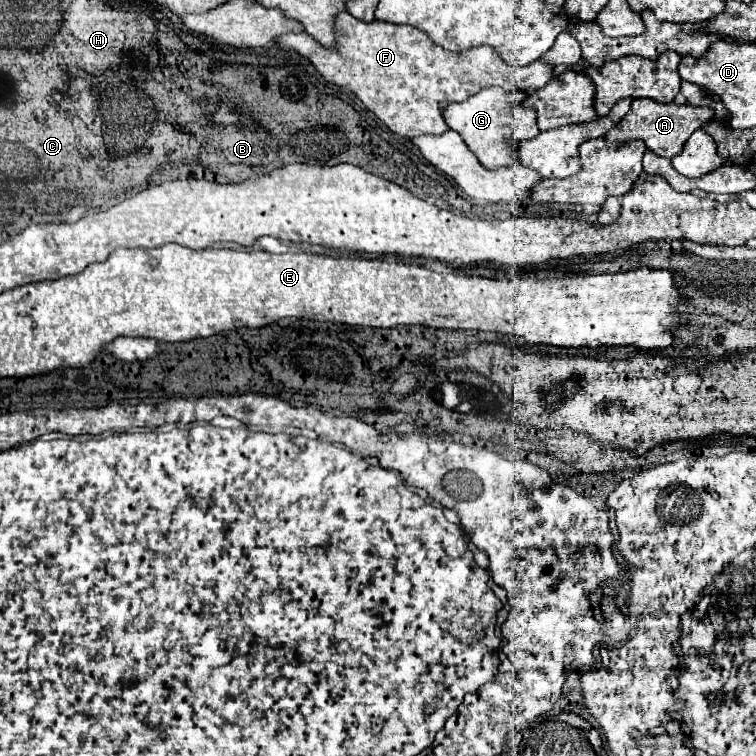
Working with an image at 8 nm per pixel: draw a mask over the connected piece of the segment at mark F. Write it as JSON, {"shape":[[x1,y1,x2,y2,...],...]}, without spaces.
{"shape":[[347,10,335,16,335,44,331,48,319,44,307,32,283,34,277,38,277,46,309,58,325,80,353,92,381,122,389,126,391,132,405,138,449,130,441,116,443,104,467,100,489,86,533,92,549,82,553,70,553,66,539,60,527,66,511,66,489,46,451,52,437,46,425,32,413,26,385,24,379,20,365,24,353,18]]}

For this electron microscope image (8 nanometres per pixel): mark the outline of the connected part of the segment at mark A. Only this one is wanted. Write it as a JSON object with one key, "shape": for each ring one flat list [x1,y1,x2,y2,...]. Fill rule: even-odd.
{"shape":[[637,98,631,104,629,114,623,116,623,120,605,134,605,142,607,146,619,146,621,142,627,144,631,140,643,140,645,146,655,154,663,158,673,158,683,150,687,138,711,118,713,118,713,110,707,106,691,106,691,104,677,104,677,102,661,104,651,98]]}

